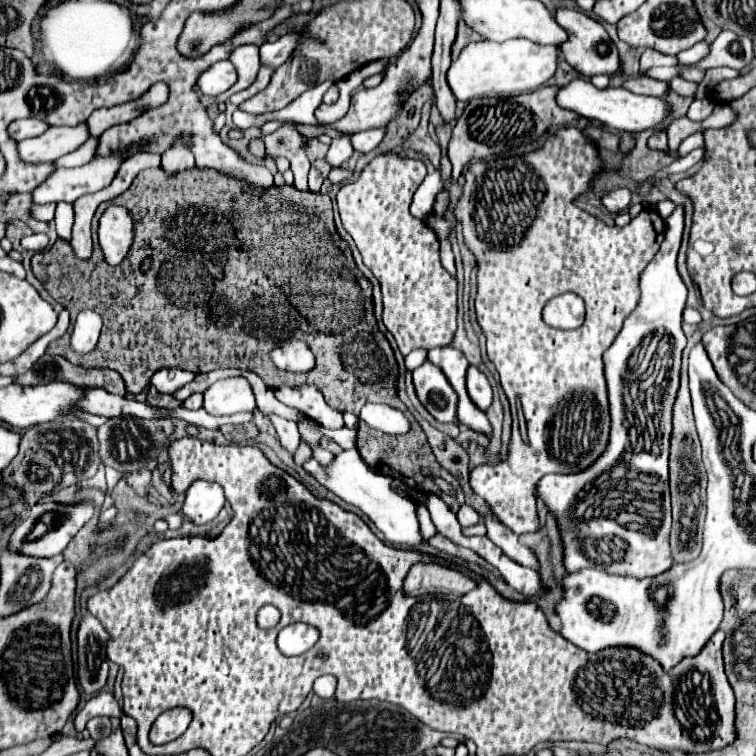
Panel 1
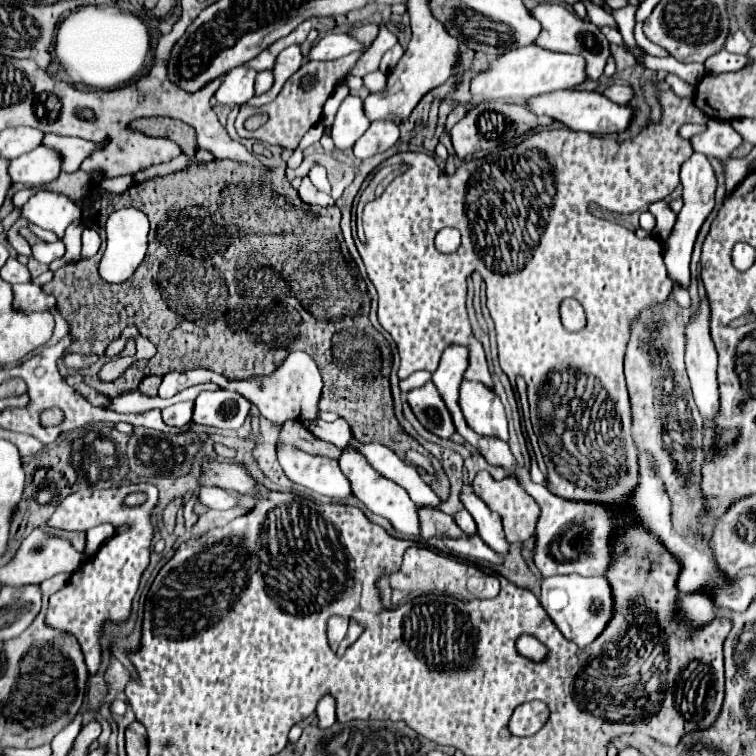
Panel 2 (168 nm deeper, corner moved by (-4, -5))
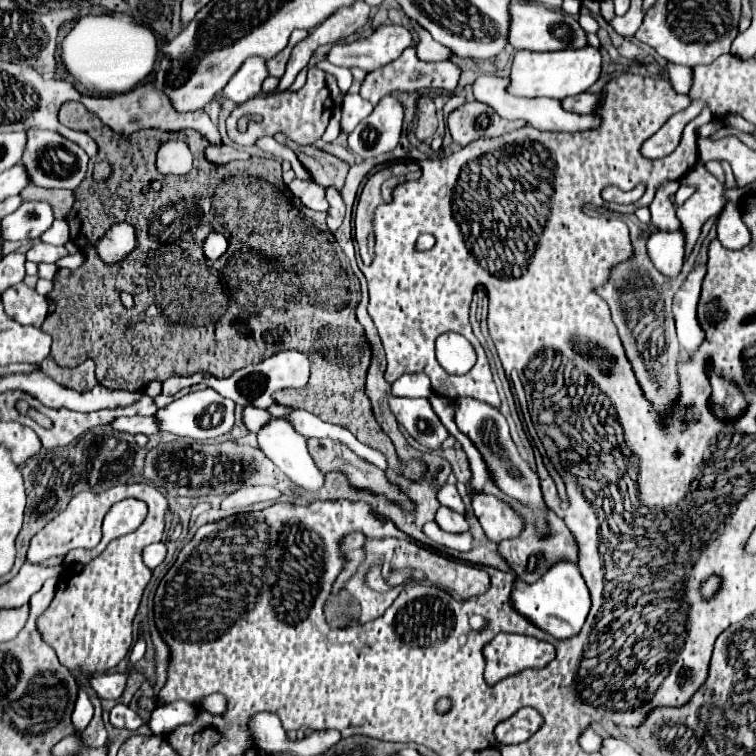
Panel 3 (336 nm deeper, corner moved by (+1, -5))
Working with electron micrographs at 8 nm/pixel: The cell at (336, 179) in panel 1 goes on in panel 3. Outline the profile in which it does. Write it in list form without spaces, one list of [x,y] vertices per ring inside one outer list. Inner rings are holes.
[[[327,189],[327,201],[329,201],[329,211],[327,211],[327,227],[331,233],[335,233],[345,217],[345,203],[337,189]]]

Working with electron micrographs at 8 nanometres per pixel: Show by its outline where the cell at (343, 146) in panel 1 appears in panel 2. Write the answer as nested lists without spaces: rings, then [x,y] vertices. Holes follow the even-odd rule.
[[[348,95],[338,113],[336,113],[336,121],[332,125],[332,141],[336,145],[336,149],[346,151],[352,149],[356,139],[368,129],[370,121],[364,117],[362,111],[362,99]]]

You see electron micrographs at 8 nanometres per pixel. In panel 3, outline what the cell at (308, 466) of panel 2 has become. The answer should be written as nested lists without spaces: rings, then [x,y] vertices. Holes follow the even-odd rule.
[[[271,419],[257,433],[259,449],[299,487],[319,491],[323,487],[323,473],[307,453],[305,437],[283,419]]]

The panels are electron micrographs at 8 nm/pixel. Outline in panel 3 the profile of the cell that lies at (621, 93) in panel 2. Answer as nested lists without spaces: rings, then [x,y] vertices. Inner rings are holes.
[[[579,93],[575,97],[567,97],[561,101],[563,103],[563,109],[565,111],[571,111],[571,113],[593,113],[597,103],[599,103],[599,95],[591,95],[591,93]]]

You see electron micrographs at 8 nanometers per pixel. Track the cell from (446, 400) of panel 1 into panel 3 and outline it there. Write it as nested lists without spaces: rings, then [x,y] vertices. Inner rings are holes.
[[[389,397],[389,407],[407,433],[427,449],[439,449],[449,437],[447,429],[429,405],[429,399]]]

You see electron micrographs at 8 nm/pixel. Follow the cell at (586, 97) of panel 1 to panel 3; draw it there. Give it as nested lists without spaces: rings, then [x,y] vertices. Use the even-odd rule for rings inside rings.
[[[481,75],[473,83],[473,95],[475,95],[475,101],[493,107],[503,119],[507,119],[507,121],[523,119],[527,125],[541,129],[541,131],[587,131],[587,129],[595,129],[599,125],[599,117],[595,113],[589,113],[589,115],[567,113],[561,107],[561,101],[555,101],[549,97],[539,97],[539,99],[515,97],[515,95],[507,93],[507,87],[509,87],[509,79],[499,79],[493,75]]]

